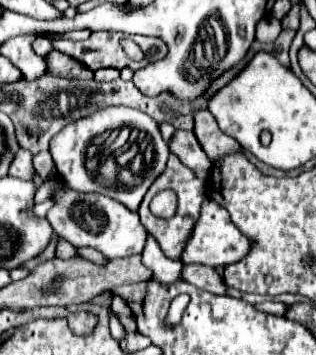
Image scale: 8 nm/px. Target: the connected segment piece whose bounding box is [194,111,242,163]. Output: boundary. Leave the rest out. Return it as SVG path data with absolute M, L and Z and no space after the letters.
M196 111L194 121L196 121L194 133L212 163L218 163L220 159L224 159L224 155L242 151L242 147L236 143L236 139L224 135L218 129L218 123L210 111Z

